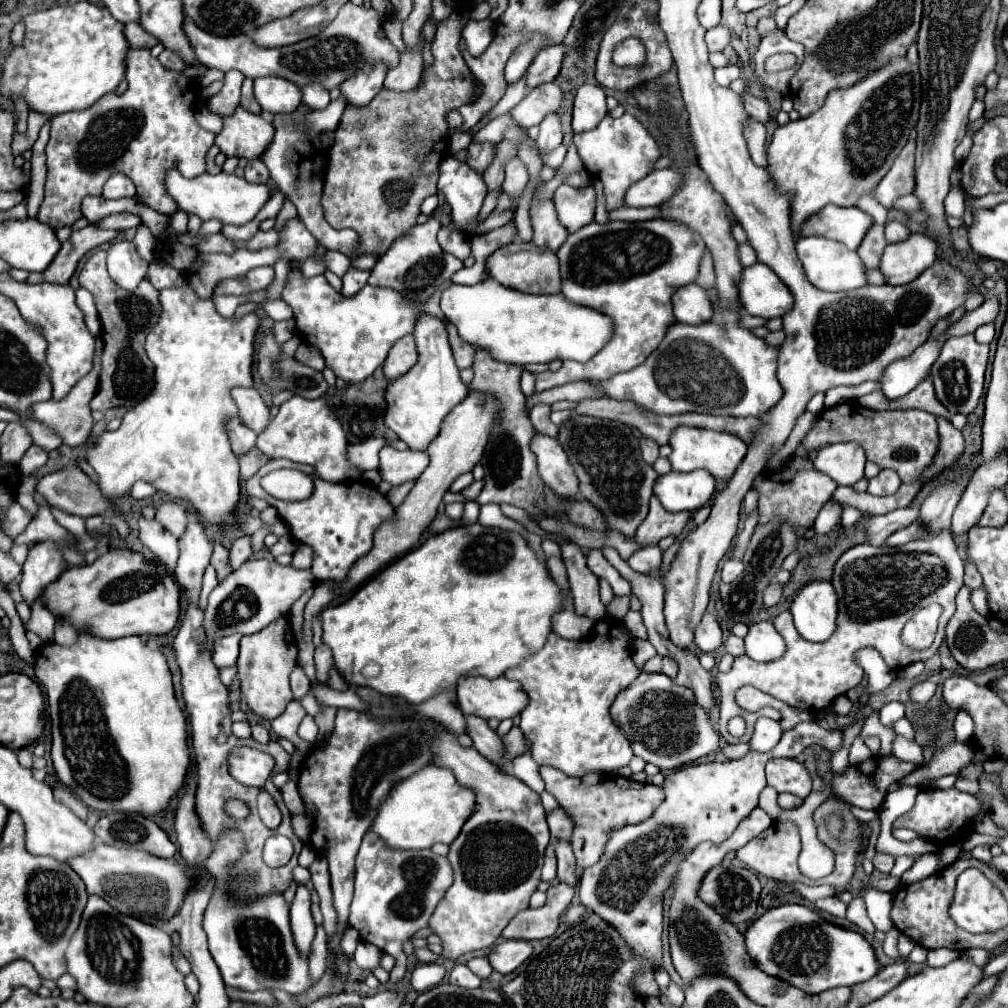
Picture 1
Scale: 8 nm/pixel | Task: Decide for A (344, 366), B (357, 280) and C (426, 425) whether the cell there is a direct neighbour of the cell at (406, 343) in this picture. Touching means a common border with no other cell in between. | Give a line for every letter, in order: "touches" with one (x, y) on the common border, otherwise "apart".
A: touches (393, 345)
B: apart
C: touches (414, 364)

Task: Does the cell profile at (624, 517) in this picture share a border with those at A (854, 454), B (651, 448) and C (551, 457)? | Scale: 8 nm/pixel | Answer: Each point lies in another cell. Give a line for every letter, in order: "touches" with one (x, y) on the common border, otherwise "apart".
A: apart
B: touches (642, 454)
C: touches (569, 464)

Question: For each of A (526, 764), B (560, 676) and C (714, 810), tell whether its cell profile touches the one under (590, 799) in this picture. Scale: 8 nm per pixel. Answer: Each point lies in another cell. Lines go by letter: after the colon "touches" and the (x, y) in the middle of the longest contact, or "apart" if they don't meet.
A: touches (542, 778)
B: touches (561, 771)
C: touches (625, 825)

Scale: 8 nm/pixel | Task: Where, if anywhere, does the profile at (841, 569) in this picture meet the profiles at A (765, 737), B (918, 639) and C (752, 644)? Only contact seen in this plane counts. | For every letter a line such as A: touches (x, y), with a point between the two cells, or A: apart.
A: touches (757, 720)
B: touches (936, 628)
C: touches (775, 659)

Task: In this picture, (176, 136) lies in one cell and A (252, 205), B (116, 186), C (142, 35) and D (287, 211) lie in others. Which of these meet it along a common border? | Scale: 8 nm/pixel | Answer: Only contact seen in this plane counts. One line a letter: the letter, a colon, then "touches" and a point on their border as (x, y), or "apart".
A: touches (181, 176)
B: touches (123, 174)
C: touches (139, 48)
D: apart

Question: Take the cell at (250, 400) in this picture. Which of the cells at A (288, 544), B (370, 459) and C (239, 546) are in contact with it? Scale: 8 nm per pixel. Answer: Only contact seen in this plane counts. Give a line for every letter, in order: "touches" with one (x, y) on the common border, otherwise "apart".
A: apart
B: apart
C: apart

